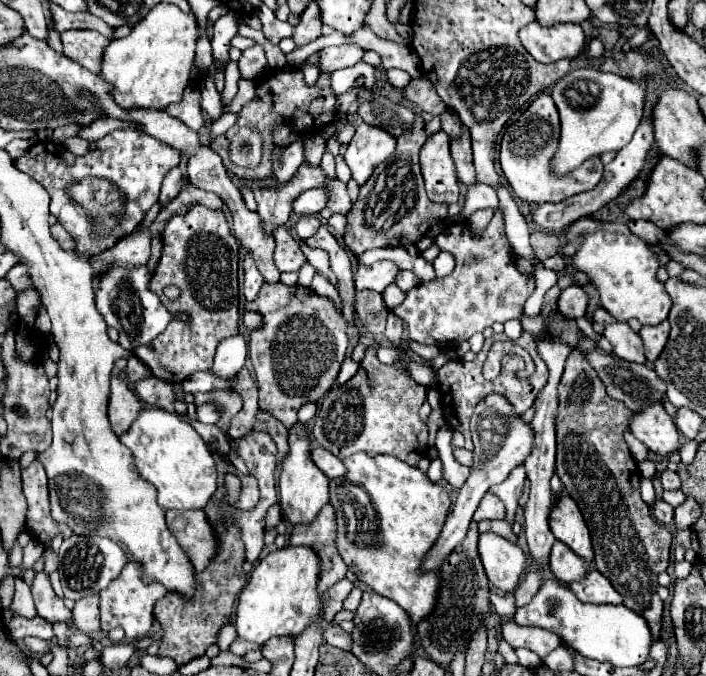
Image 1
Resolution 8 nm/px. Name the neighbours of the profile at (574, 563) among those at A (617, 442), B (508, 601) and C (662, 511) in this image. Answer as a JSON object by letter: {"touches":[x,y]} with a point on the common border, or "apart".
{"A":{"touches":[574,552]},"B":"apart","C":"apart"}

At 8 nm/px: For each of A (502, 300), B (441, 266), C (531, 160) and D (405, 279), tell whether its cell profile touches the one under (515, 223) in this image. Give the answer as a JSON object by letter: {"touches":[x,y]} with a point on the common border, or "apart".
{"A":{"touches":[505,232]},"B":"apart","C":{"touches":[513,195]},"D":"apart"}

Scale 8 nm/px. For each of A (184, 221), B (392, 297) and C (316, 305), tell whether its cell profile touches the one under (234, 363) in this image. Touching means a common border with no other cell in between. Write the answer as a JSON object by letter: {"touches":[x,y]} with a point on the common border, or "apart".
{"A":{"touches":[218,346]},"B":"apart","C":{"touches":[247,348]}}

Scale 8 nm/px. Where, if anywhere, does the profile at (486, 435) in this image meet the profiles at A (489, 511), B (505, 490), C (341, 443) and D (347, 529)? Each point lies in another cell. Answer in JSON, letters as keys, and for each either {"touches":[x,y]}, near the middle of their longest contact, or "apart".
{"A":{"touches":[478,506]},"B":{"touches":[506,477]},"C":"apart","D":{"touches":[434,542]}}

